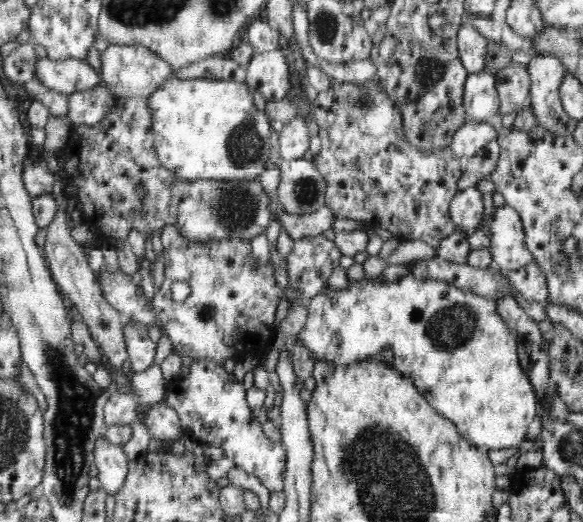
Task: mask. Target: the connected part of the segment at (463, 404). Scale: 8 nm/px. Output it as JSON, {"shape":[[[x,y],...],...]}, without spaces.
{"shape":[[[341,266],[336,267],[327,280],[328,287],[325,291],[320,291],[316,297],[313,297],[307,303],[308,317],[304,329],[299,333],[300,343],[310,348],[312,355],[327,359],[335,365],[350,365],[354,361],[364,361],[368,357],[375,357],[375,354],[382,347],[389,346],[393,351],[393,365],[398,371],[401,371],[422,394],[422,397],[428,400],[428,404],[434,408],[440,415],[454,422],[458,431],[463,437],[476,447],[486,450],[501,450],[508,448],[517,448],[527,438],[528,425],[536,419],[539,402],[534,386],[529,380],[528,374],[522,367],[517,354],[517,343],[515,335],[508,329],[506,322],[496,310],[496,302],[493,299],[480,297],[475,293],[458,289],[448,282],[436,280],[422,280],[410,276],[402,277],[397,282],[374,281],[374,279],[363,279],[357,282],[350,282],[347,277],[347,270]]]}

